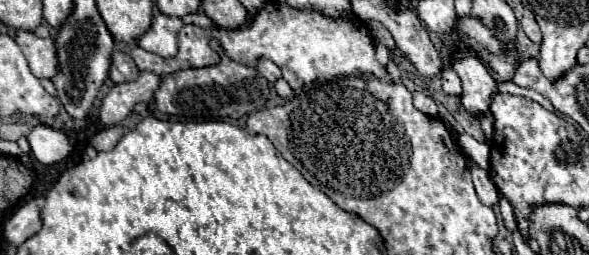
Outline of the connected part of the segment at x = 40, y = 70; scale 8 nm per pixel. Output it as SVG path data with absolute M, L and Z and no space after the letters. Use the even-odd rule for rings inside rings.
M19 31L17 45L21 47L31 73L39 79L53 79L59 73L59 59L57 59L57 45L53 39L41 39L35 33Z

